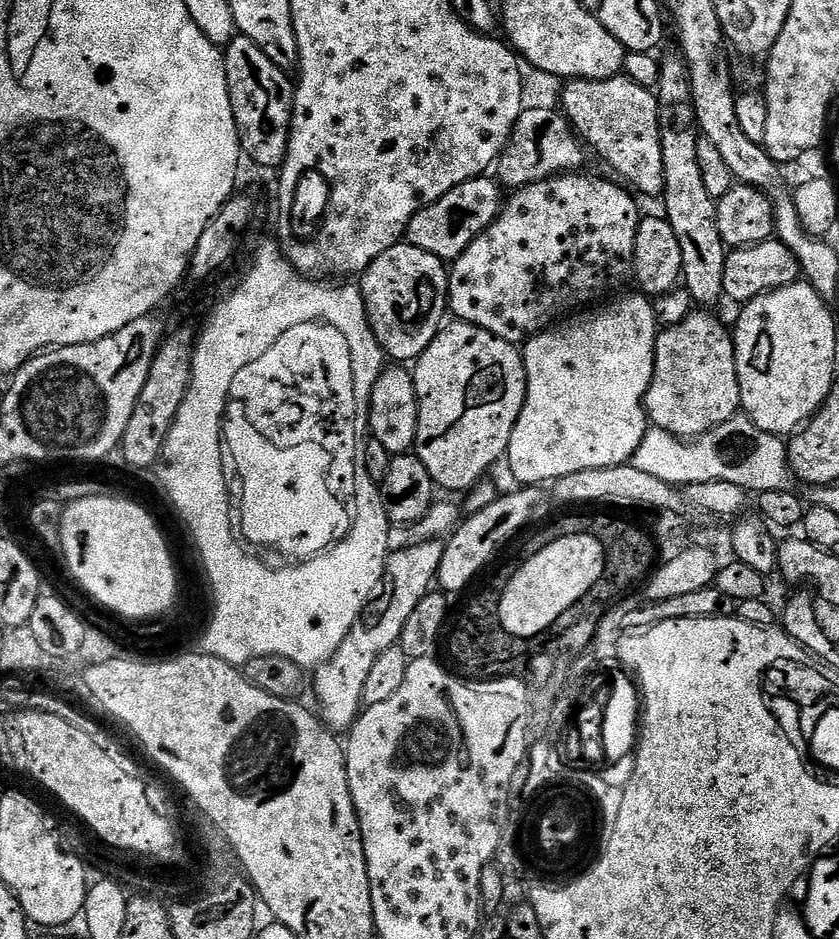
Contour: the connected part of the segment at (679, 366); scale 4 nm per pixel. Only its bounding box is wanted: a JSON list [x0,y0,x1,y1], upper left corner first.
[644,310,741,438]

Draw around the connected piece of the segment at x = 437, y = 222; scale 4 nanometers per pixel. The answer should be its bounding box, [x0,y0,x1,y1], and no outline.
[406,175,502,262]

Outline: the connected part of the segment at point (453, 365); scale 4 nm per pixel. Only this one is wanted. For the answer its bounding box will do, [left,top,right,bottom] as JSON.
[412,322,528,494]

